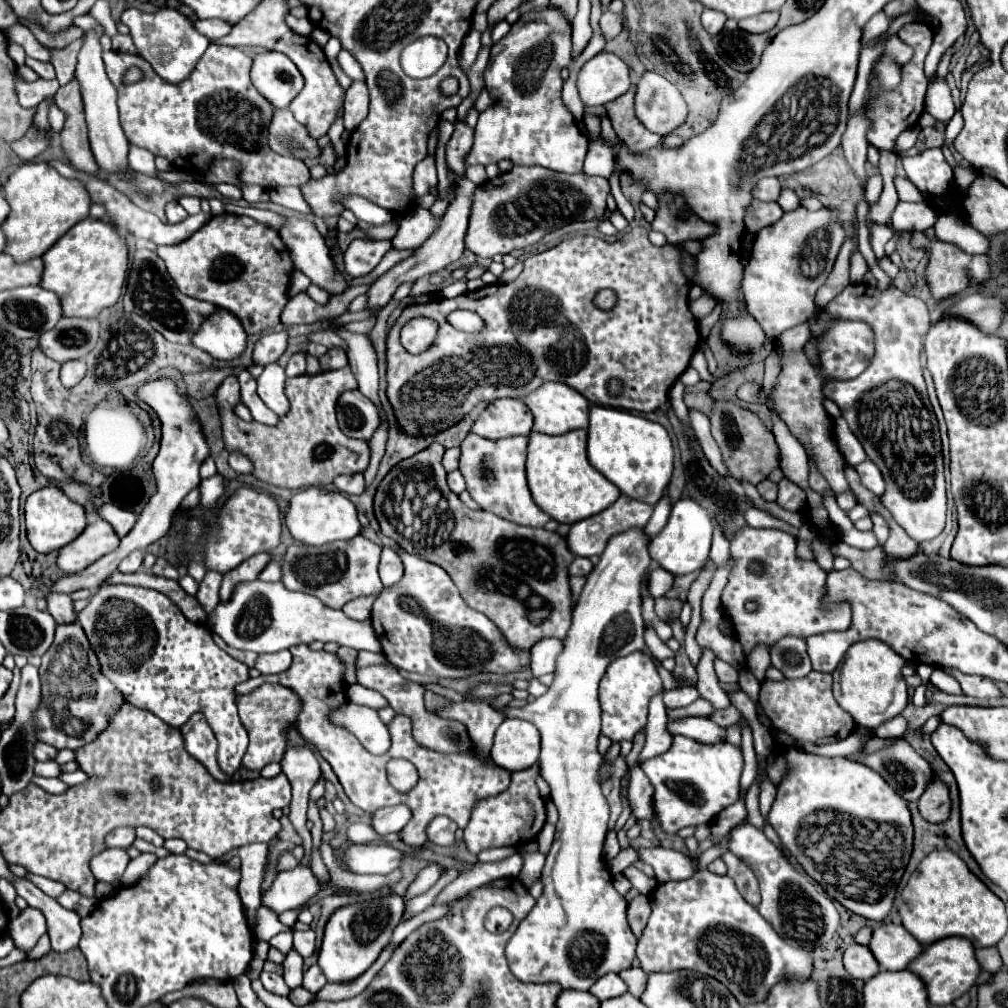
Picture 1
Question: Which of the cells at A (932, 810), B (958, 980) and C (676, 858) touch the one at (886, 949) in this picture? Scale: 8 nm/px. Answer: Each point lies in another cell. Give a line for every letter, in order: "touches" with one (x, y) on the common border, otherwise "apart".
A: apart
B: touches (914, 958)
C: apart

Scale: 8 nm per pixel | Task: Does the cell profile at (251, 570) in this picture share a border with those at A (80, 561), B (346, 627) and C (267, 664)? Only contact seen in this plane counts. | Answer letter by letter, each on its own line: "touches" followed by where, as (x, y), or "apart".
A: apart
B: touches (236, 586)
C: apart

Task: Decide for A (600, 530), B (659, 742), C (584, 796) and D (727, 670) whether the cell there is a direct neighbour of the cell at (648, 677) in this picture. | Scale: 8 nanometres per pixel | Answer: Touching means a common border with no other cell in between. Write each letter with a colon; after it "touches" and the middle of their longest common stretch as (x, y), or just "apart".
A: apart
B: touches (648, 705)
C: touches (601, 678)
D: apart

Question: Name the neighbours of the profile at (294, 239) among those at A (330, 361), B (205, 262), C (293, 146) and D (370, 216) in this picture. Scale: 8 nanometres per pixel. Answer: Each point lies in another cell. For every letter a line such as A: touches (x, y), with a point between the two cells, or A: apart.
A: apart
B: touches (287, 249)
C: apart
D: apart

